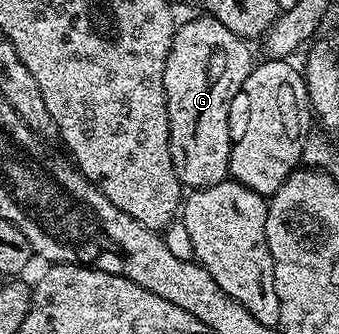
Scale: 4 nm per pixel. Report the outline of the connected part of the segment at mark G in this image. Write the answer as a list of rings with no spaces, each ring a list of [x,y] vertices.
[[[211,16],[192,18],[175,27],[170,56],[166,56],[164,91],[168,101],[168,135],[170,136],[170,156],[176,169],[181,187],[201,190],[225,181],[229,177],[228,161],[232,137],[228,121],[230,104],[242,88],[246,76],[250,76],[254,65],[252,50],[247,41],[226,28],[225,24]]]

